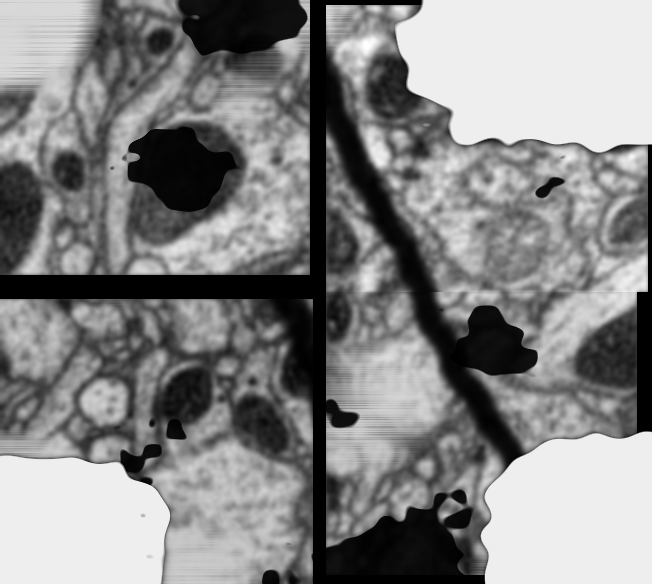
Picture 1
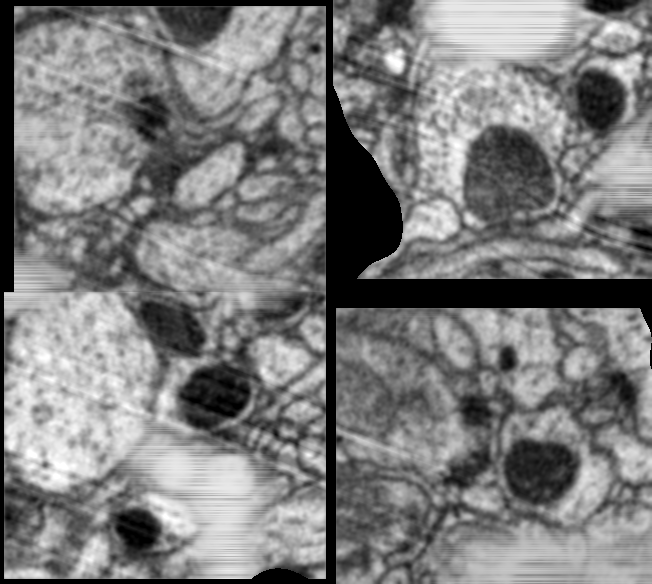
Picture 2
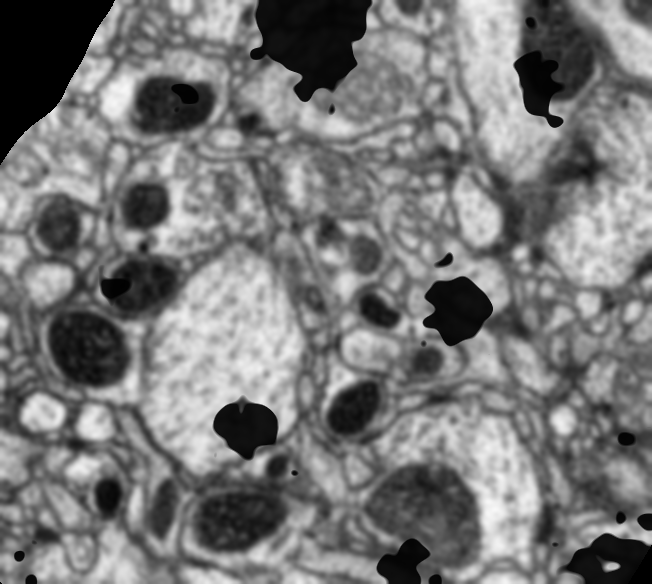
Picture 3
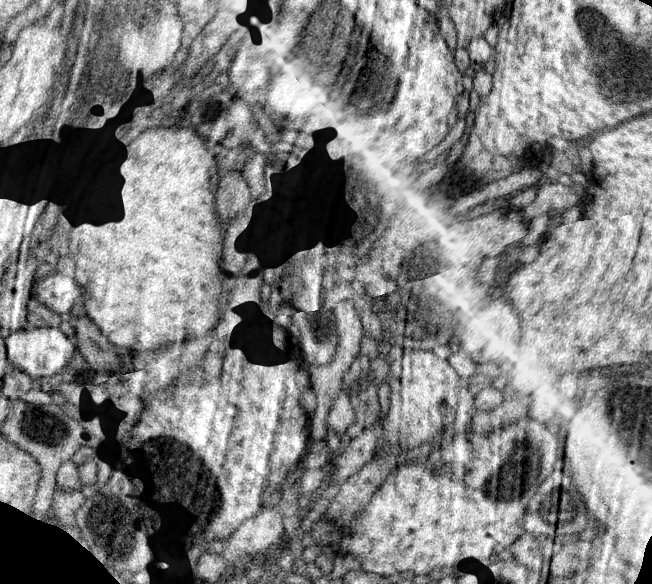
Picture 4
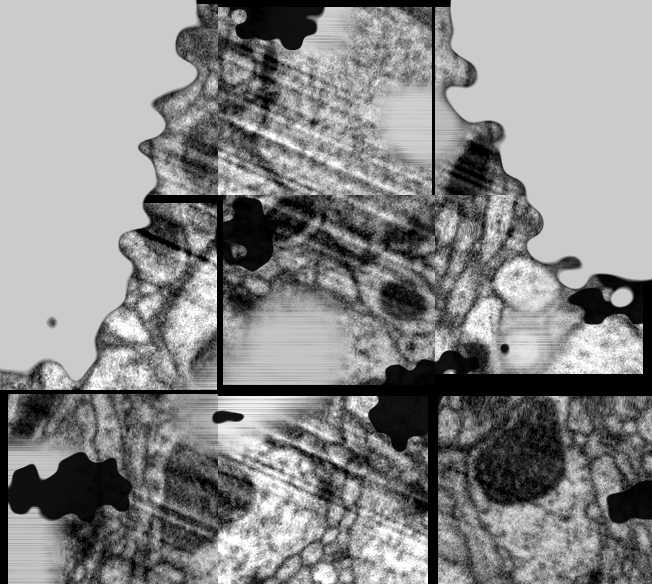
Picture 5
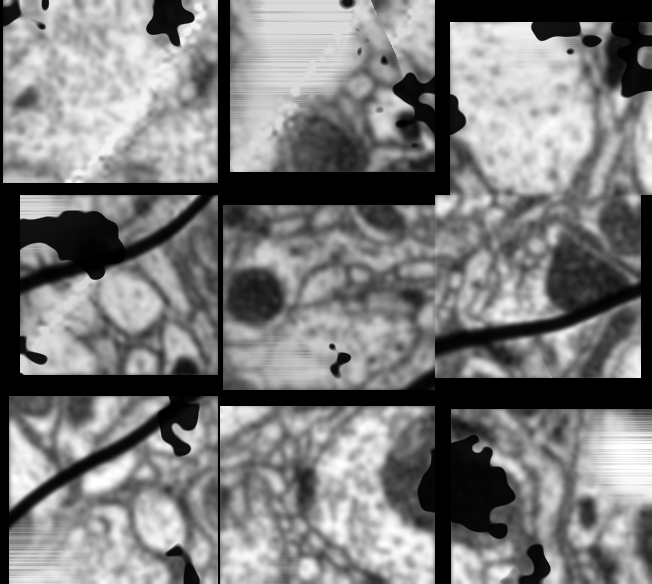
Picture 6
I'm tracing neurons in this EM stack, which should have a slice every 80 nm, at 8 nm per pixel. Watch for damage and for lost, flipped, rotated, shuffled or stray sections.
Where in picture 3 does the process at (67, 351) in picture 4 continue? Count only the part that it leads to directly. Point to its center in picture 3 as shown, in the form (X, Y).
(42, 412)

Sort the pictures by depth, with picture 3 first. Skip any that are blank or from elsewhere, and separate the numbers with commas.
3, 2, 1, 6, 5, 4

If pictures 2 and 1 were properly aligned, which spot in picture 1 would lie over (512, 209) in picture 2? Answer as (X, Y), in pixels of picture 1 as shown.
(144, 191)

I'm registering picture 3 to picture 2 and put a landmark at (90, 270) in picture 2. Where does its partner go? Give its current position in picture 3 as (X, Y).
(540, 326)

